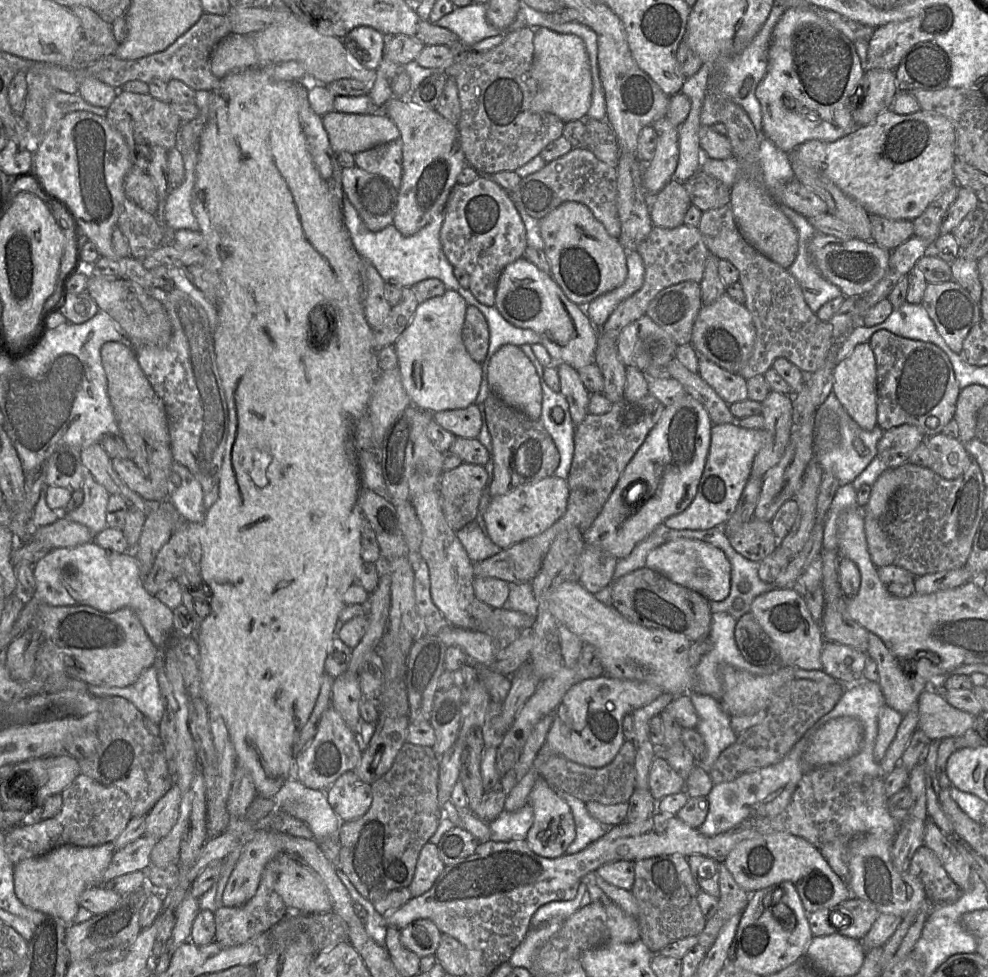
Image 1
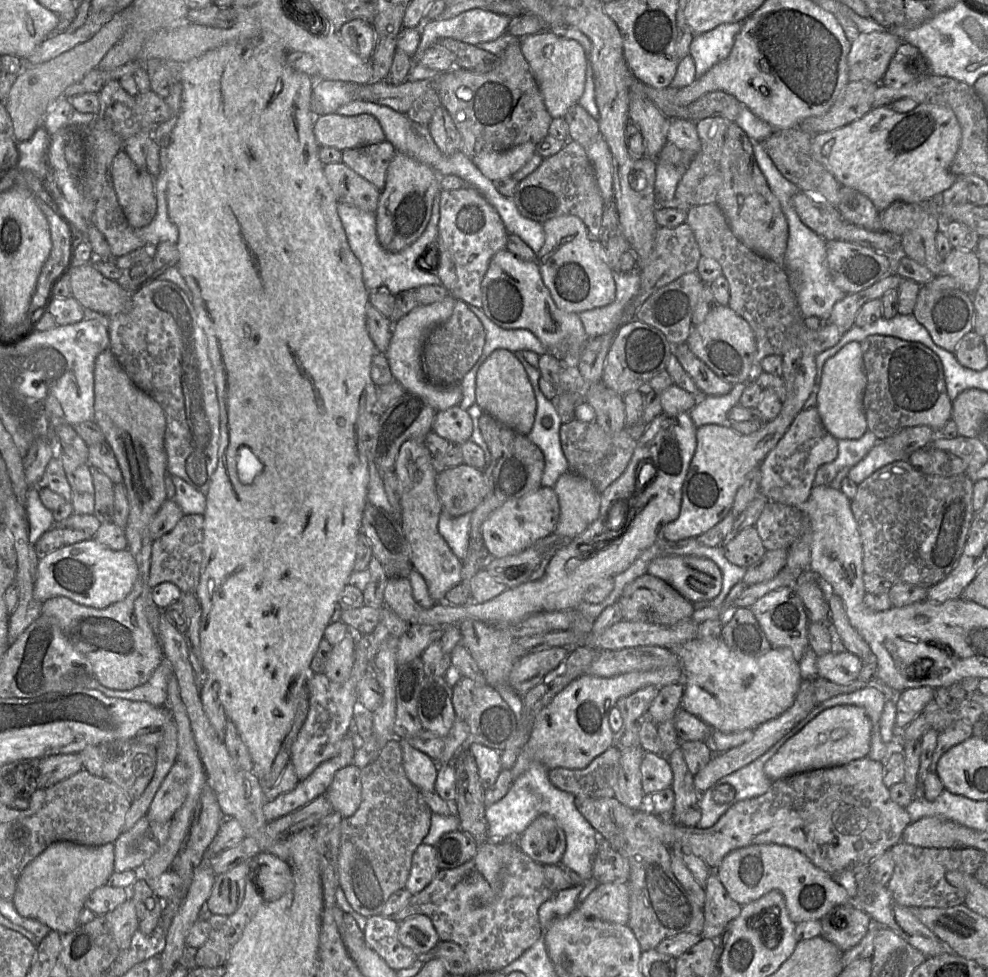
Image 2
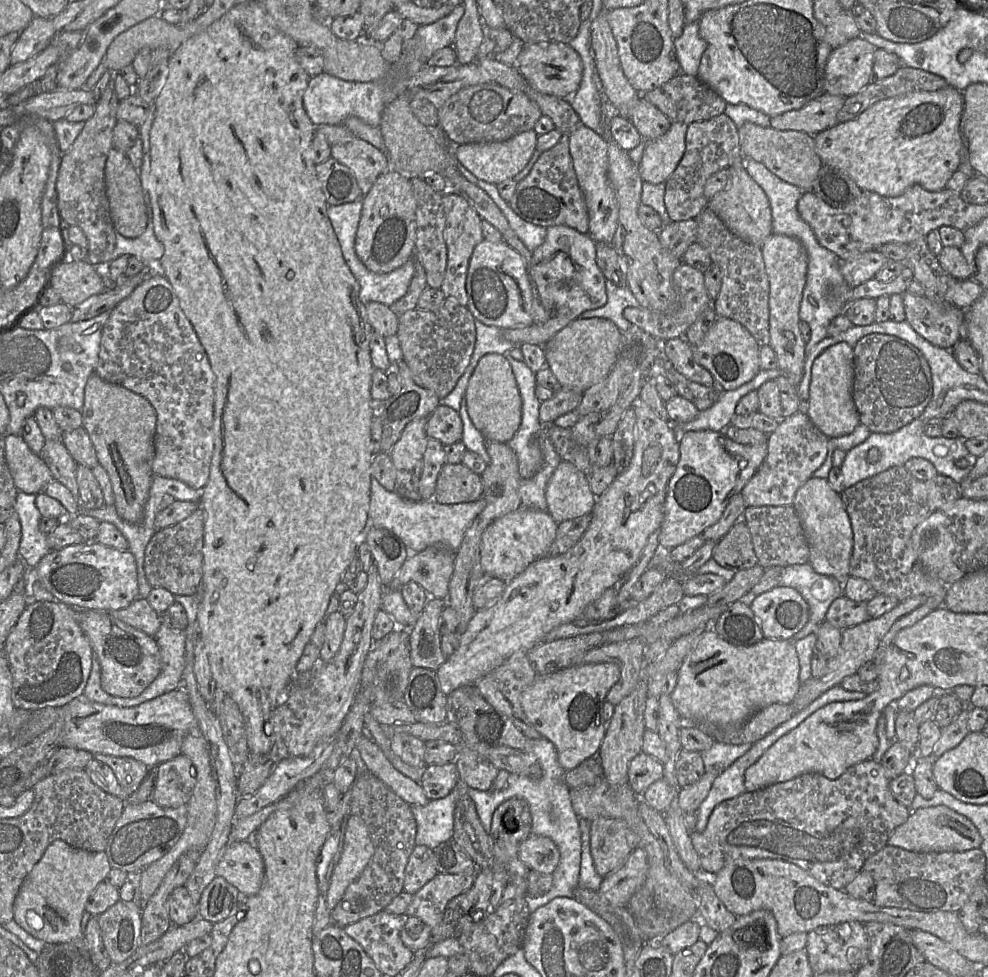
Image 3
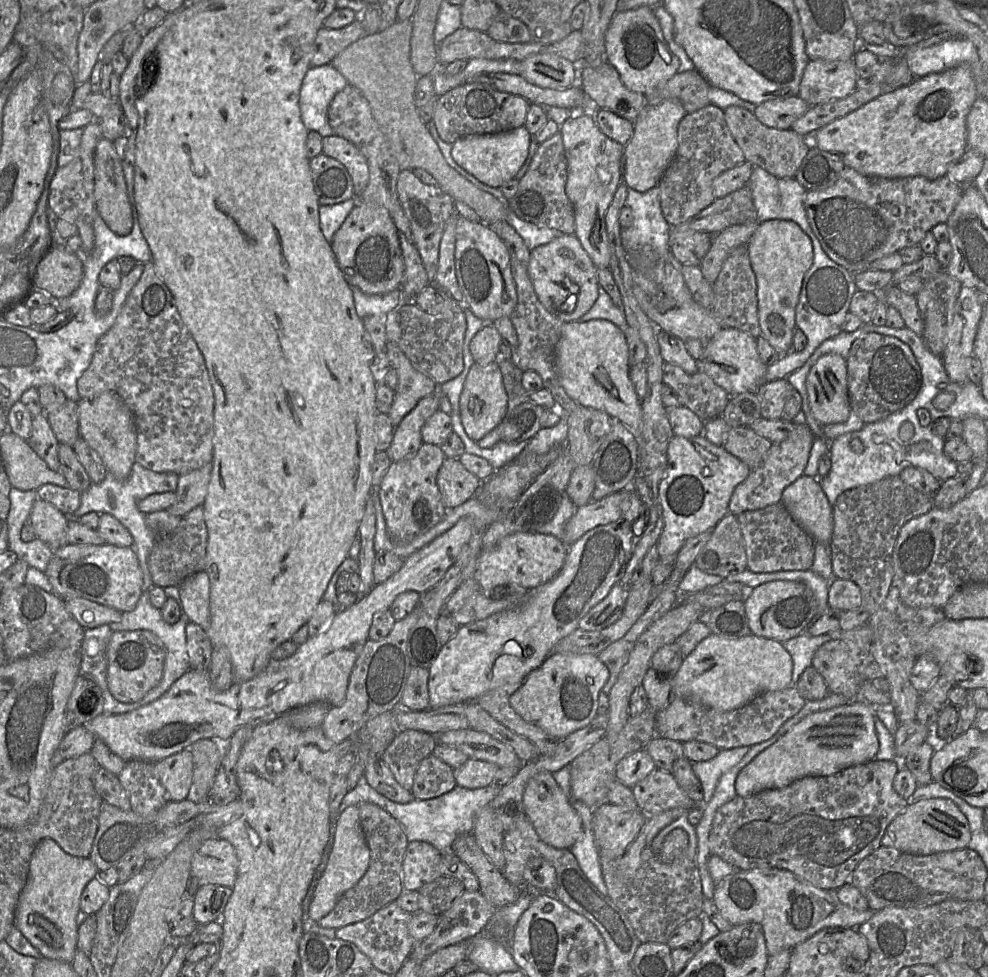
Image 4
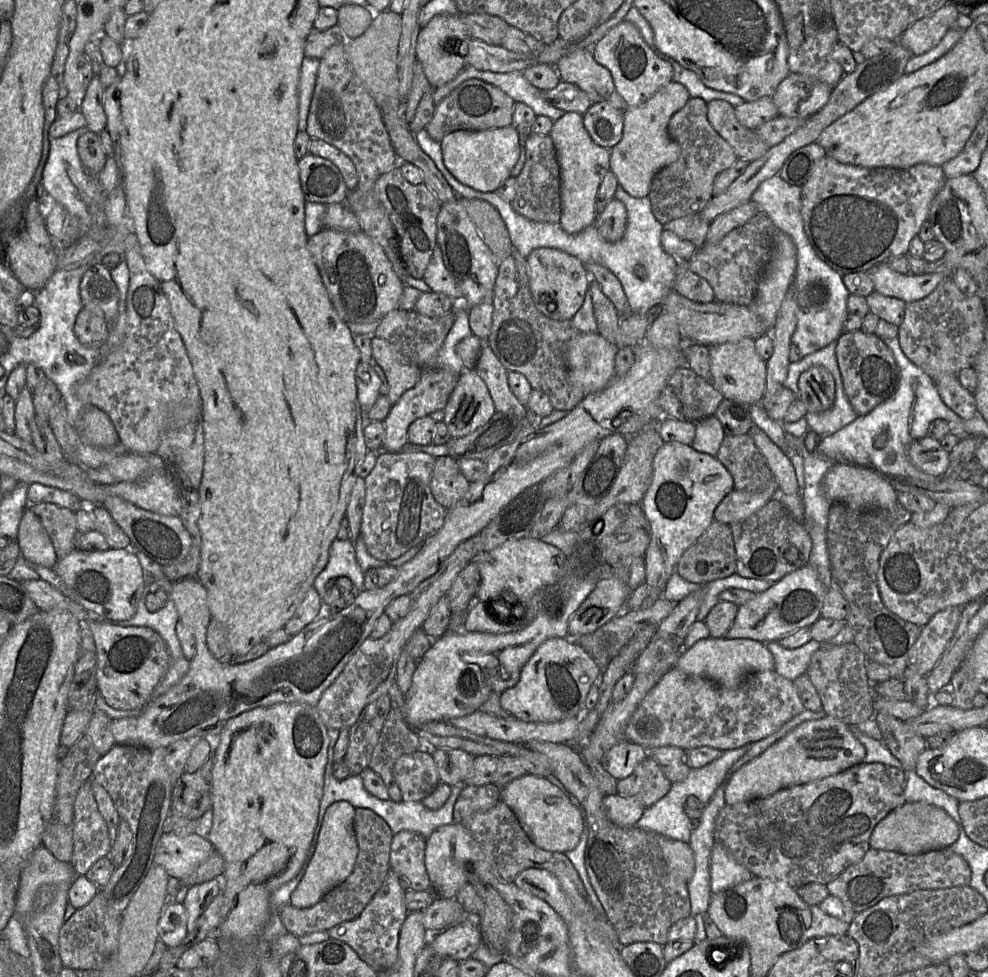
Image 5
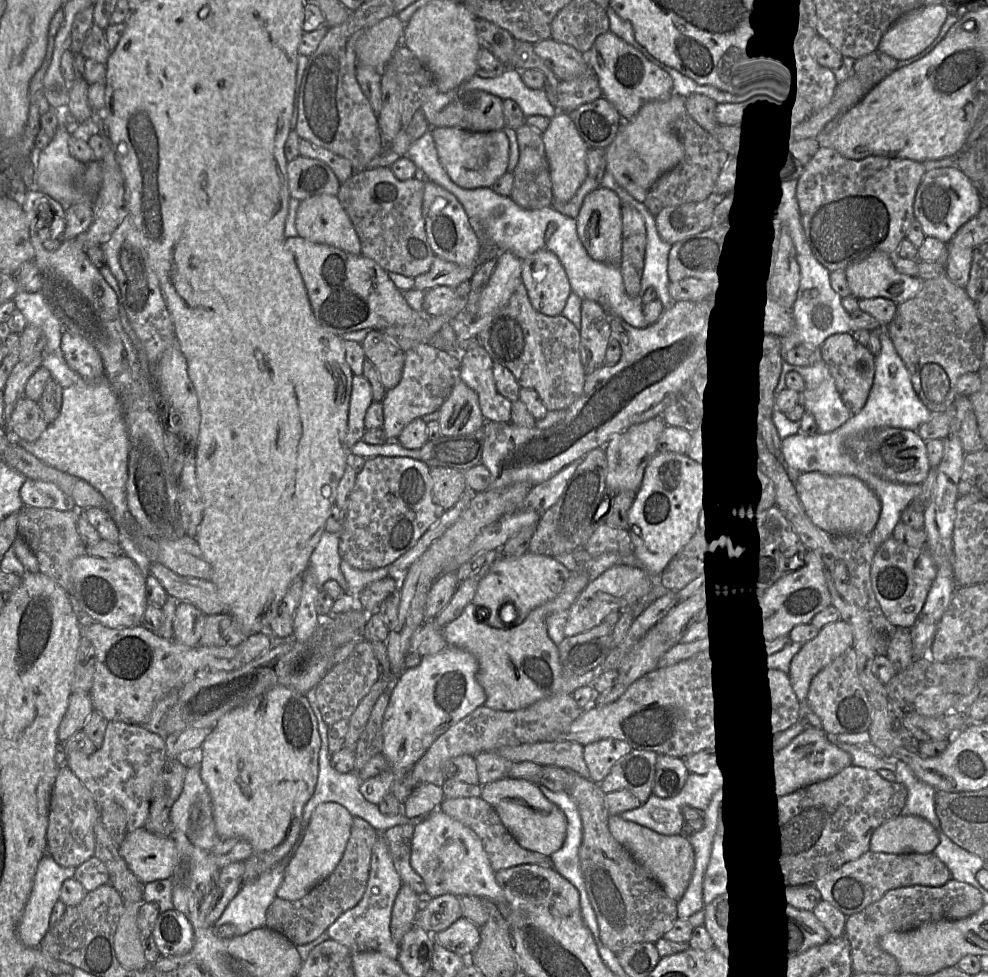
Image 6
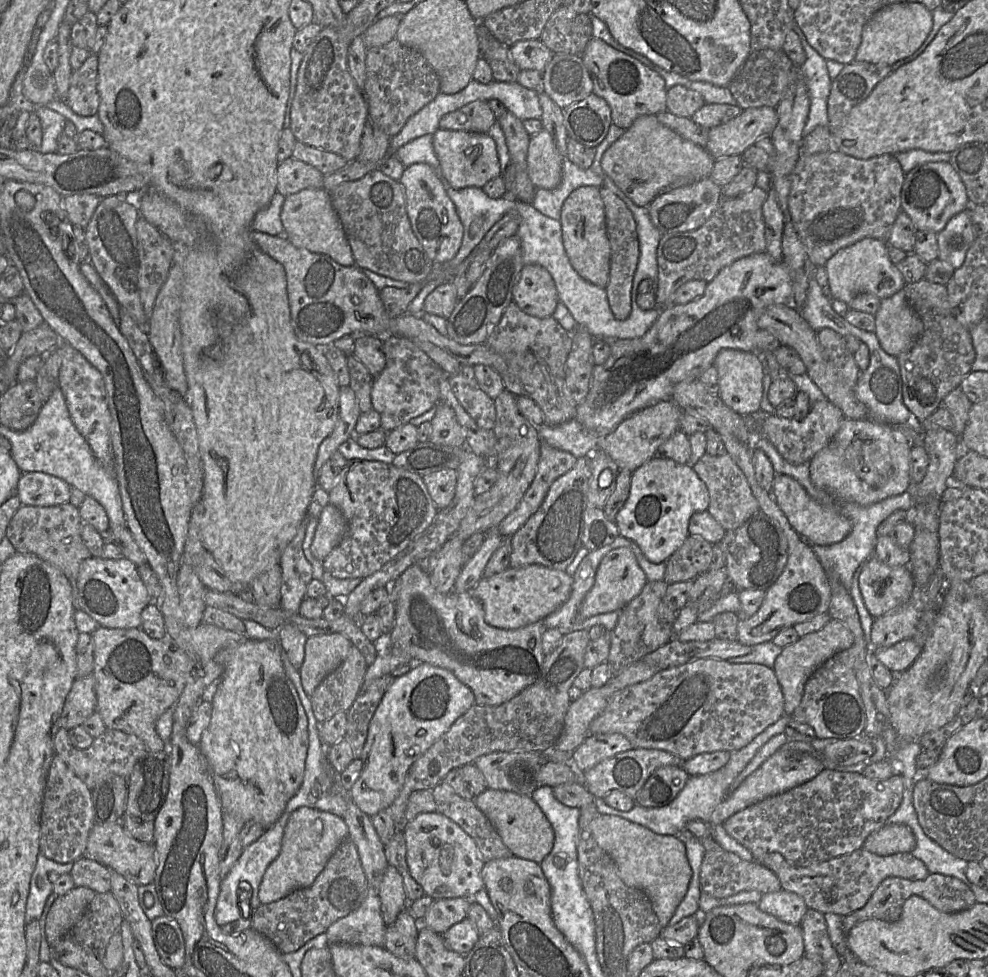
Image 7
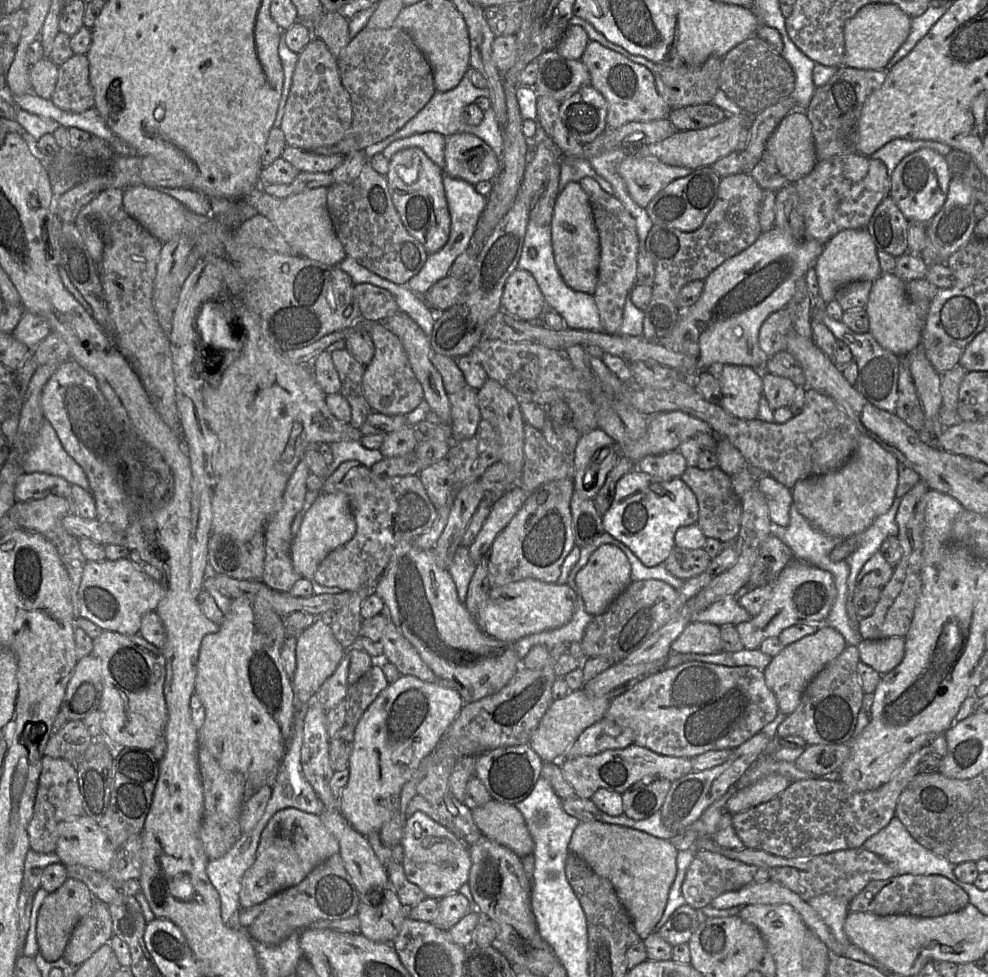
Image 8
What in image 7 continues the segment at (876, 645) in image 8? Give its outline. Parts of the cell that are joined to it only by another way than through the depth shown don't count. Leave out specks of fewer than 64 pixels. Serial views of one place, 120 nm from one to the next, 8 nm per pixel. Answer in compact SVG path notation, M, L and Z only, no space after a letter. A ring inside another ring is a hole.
M913 637L890 647L873 648L872 654L894 674L900 674L914 663L921 650L922 647Z

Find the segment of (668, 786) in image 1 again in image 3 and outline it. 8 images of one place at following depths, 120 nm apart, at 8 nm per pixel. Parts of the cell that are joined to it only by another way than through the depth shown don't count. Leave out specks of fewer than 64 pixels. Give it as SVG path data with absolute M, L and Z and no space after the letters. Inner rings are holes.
M642 751L631 760L628 784L638 795L643 795L651 784L661 778L664 778L664 764L651 755Z

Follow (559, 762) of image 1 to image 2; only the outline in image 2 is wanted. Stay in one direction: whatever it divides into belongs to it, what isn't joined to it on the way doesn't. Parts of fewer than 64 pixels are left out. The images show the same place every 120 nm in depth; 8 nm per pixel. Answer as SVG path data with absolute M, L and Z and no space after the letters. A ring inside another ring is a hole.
M612 746L597 756L586 768L550 769L549 781L557 789L575 797L614 798L620 757L620 751Z

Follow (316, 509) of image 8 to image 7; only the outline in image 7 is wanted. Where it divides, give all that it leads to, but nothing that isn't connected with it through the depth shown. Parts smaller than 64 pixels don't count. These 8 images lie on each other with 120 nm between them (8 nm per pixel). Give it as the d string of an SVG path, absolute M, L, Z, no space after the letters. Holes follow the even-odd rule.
M330 502L322 509L310 546L312 555L323 561L344 539L348 524L342 512Z

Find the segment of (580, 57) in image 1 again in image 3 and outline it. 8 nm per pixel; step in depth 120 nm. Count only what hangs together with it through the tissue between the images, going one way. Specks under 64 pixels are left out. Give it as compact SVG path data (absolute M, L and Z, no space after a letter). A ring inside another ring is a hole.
M561 42L524 45L516 60L516 68L535 89L559 98L574 95L580 86L583 73L579 54L568 44Z

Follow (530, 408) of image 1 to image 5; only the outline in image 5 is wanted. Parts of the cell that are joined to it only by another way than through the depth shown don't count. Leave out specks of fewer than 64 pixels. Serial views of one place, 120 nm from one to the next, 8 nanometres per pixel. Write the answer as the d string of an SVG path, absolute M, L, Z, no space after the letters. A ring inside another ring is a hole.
M464 369L443 412L451 437L461 438L486 424L496 409L483 379L474 369Z

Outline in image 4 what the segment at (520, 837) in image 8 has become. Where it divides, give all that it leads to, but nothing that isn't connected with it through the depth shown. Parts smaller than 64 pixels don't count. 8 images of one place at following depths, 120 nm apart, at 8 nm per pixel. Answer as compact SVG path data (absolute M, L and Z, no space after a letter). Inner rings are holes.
M538 772L529 778L523 792L523 805L526 817L544 843L557 849L569 849L580 838L580 816L559 788L551 772Z

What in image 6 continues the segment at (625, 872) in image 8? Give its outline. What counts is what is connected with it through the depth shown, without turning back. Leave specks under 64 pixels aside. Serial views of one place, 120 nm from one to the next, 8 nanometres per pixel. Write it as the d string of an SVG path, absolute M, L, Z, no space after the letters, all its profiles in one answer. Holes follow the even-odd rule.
M610 815L608 828L612 836L662 886L671 899L680 901L685 894L695 869L695 852L683 835L663 835L647 827Z

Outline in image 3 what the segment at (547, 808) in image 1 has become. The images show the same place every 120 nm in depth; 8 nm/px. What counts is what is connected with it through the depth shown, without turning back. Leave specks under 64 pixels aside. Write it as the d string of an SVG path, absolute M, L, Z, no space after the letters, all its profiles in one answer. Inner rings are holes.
M529 835L519 848L519 859L531 870L540 874L552 874L560 860L560 852L552 839Z

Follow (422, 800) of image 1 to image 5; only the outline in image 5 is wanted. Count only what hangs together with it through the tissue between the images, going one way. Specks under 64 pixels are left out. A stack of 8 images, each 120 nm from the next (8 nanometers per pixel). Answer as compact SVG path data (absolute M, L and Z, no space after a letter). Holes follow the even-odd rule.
M368 808L355 809L354 831L358 855L350 876L312 907L300 909L287 904L278 909L278 915L288 933L300 938L314 932L328 931L342 922L355 919L382 886L391 869L390 850L394 834L387 822Z

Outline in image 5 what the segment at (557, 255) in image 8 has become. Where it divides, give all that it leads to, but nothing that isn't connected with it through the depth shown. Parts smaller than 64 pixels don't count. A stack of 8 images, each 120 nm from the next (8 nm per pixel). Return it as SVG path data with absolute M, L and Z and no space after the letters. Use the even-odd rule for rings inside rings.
M616 197L610 200L598 213L594 226L604 240L611 243L619 241L627 226L627 210L624 203Z

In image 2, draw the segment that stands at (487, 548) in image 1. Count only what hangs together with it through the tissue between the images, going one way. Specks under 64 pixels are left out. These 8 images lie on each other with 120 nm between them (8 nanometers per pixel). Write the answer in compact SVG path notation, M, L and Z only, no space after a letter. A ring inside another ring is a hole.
M441 512L438 521L438 532L447 542L451 551L463 560L469 546L469 527L472 513L450 517Z

